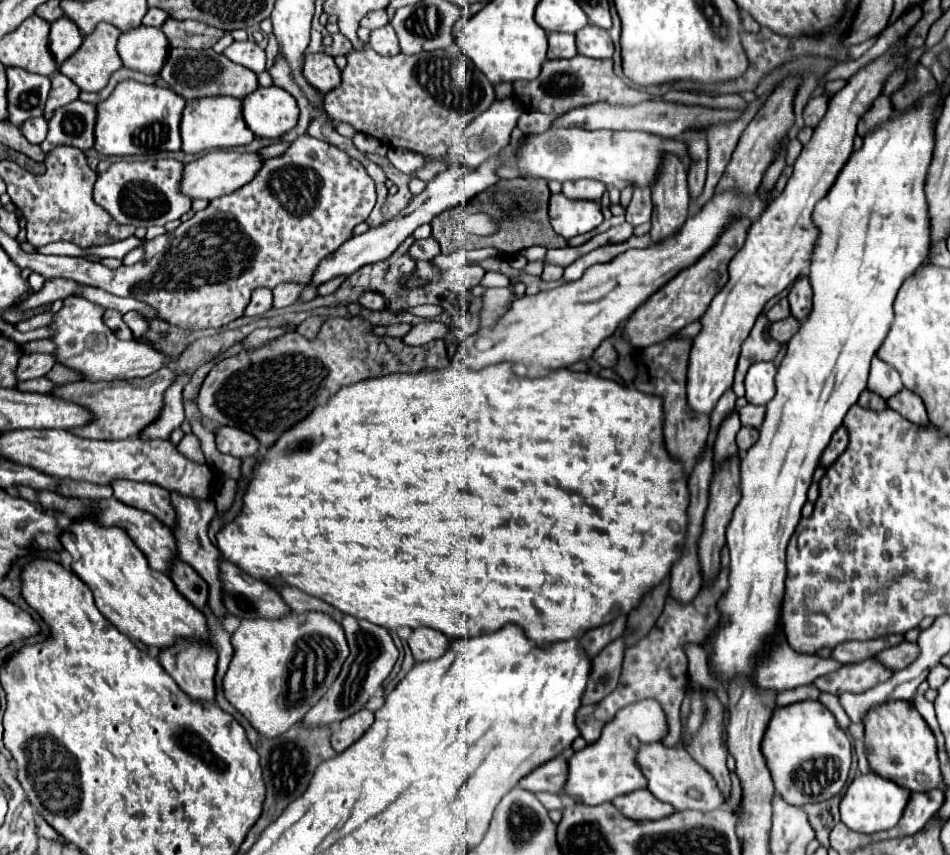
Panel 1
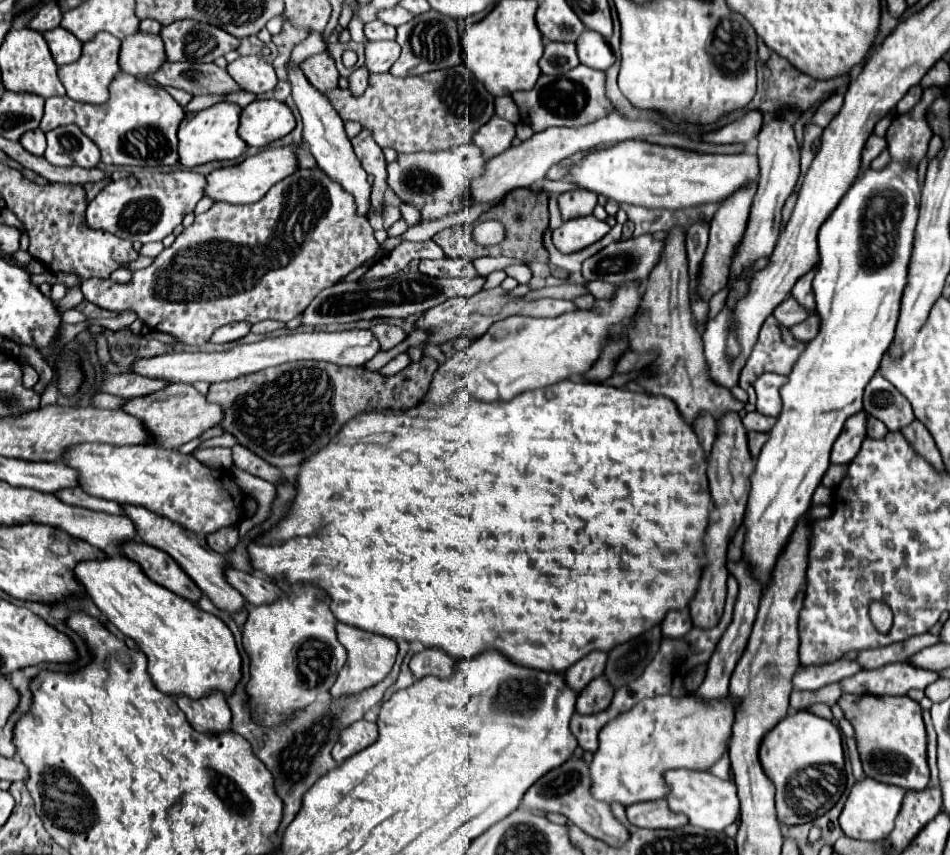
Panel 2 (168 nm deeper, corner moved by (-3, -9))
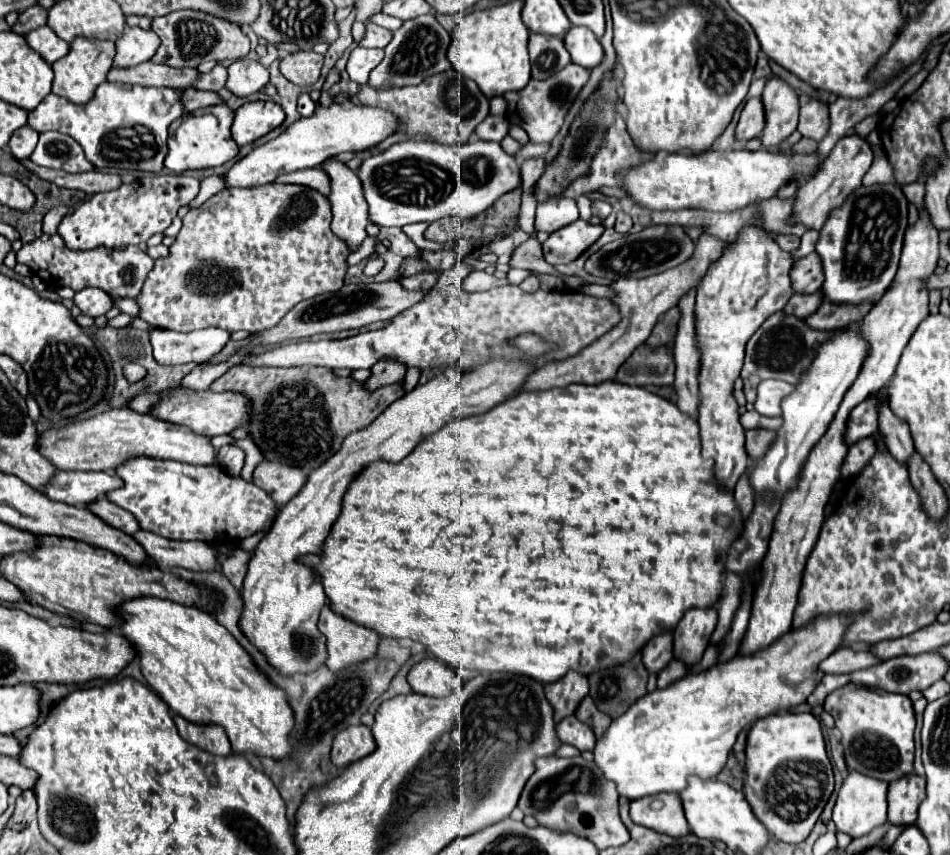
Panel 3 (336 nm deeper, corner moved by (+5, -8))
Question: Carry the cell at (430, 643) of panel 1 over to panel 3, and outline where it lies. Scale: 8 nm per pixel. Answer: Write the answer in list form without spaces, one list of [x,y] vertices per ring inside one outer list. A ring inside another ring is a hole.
[[[423,658],[417,662],[409,674],[407,680],[413,688],[413,692],[427,694],[427,696],[449,696],[455,682],[461,682],[453,668],[441,664],[435,658]]]

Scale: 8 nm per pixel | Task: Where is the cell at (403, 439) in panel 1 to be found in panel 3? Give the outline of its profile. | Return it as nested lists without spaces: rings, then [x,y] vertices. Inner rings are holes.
[[[603,382],[597,386],[583,386],[583,384],[571,384],[565,388],[551,388],[551,390],[539,390],[539,392],[521,392],[517,396],[513,396],[511,400],[501,402],[499,406],[491,408],[485,414],[479,416],[467,416],[467,418],[455,418],[453,422],[447,422],[443,428],[439,428],[439,432],[425,436],[415,450],[401,462],[387,462],[387,460],[375,460],[371,462],[367,468],[363,468],[355,480],[349,484],[347,492],[343,494],[343,502],[341,502],[341,514],[335,520],[327,540],[323,542],[323,552],[321,554],[309,554],[305,556],[305,564],[309,568],[313,568],[319,576],[321,576],[321,584],[325,588],[325,594],[329,596],[329,604],[331,608],[335,608],[335,612],[347,616],[349,620],[355,620],[355,624],[363,624],[371,630],[375,630],[381,636],[387,638],[409,638],[413,642],[419,642],[425,646],[425,650],[429,654],[433,654],[437,660],[441,660],[447,666],[461,666],[467,670],[475,670],[475,672],[511,672],[511,674],[525,674],[535,678],[537,682],[549,684],[549,682],[557,682],[567,670],[575,670],[581,674],[591,674],[599,668],[605,666],[615,666],[623,660],[629,660],[637,650],[641,650],[647,640],[663,630],[673,630],[677,626],[677,622],[681,620],[681,616],[685,614],[687,608],[707,608],[711,604],[717,604],[717,598],[721,594],[721,580],[725,578],[725,552],[731,548],[731,542],[743,532],[743,524],[741,524],[741,514],[735,508],[733,496],[731,494],[723,494],[719,490],[719,486],[715,484],[715,476],[713,476],[713,460],[703,460],[701,458],[701,438],[699,438],[699,424],[697,420],[693,420],[691,416],[679,412],[679,408],[645,390],[639,386],[625,386],[621,382]],[[719,516],[727,516],[731,518],[729,526],[721,526],[717,520]]]

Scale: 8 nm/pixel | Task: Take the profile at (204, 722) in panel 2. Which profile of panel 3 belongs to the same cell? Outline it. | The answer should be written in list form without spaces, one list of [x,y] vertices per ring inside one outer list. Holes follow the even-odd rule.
[[[179,714],[175,716],[175,724],[177,730],[181,734],[183,740],[211,752],[217,756],[225,756],[231,752],[231,742],[227,740],[227,734],[223,732],[223,728],[215,726],[215,724],[191,724],[189,720],[183,720]]]

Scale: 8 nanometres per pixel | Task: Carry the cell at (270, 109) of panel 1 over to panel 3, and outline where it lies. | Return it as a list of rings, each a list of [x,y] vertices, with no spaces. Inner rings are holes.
[[[247,102],[235,112],[233,120],[233,140],[239,146],[251,144],[257,138],[265,136],[273,128],[281,126],[285,112],[275,102]]]

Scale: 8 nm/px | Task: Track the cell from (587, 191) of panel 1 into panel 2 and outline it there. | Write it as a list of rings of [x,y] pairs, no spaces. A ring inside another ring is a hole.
[[[587,189],[567,191],[557,197],[557,205],[559,205],[563,221],[585,217],[585,215],[593,213],[593,209],[597,205],[597,193],[587,191]]]

